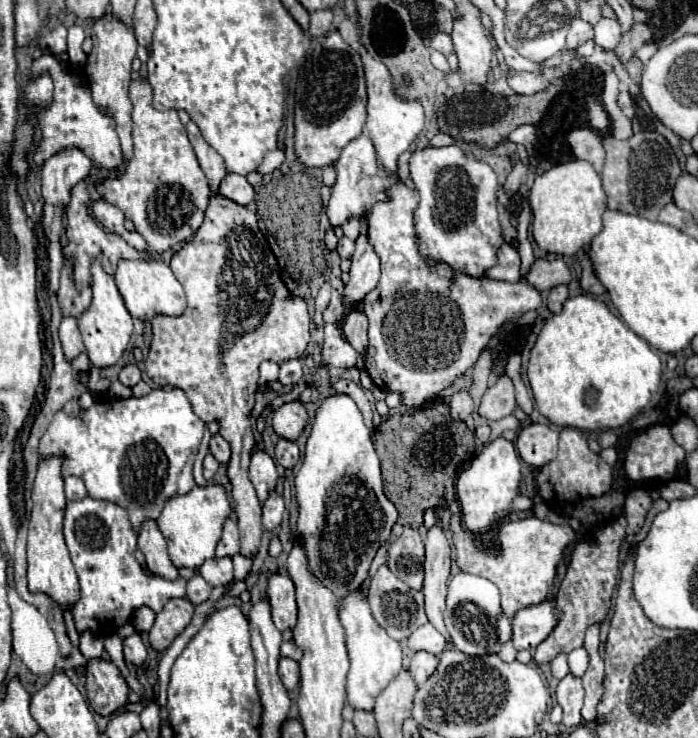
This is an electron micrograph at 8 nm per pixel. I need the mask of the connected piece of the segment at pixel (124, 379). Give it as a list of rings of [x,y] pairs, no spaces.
[[[126,364],[120,372],[120,382],[126,384],[126,386],[134,386],[140,382],[140,368],[136,364]]]

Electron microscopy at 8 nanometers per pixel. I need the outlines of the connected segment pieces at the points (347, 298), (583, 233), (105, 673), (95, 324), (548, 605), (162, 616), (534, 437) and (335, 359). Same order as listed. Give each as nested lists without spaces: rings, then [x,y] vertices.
[[[360,234],[356,238],[356,252],[352,256],[350,280],[344,290],[344,302],[358,304],[360,300],[364,300],[364,296],[376,288],[378,278],[380,278],[380,258],[374,252],[372,244],[368,242],[368,236]]]
[[[584,160],[558,164],[552,170],[536,176],[530,190],[532,206],[532,236],[540,250],[556,256],[574,256],[586,248],[602,230],[602,212],[606,210],[606,194],[600,174]]]
[[[94,658],[86,664],[86,690],[94,710],[102,716],[116,712],[128,702],[128,684],[118,666],[108,660]]]
[[[100,256],[92,264],[92,302],[86,308],[86,312],[82,312],[82,316],[78,318],[78,326],[80,326],[82,338],[84,338],[88,358],[98,368],[116,364],[132,336],[132,316],[130,316],[128,308],[124,306],[124,300],[116,288],[114,276],[104,272],[104,268],[100,264]]]
[[[542,600],[530,608],[520,608],[512,618],[512,642],[516,650],[534,650],[558,624],[560,610],[556,616],[556,600]]]
[[[186,598],[168,600],[160,614],[156,614],[154,626],[148,632],[148,642],[156,652],[164,652],[174,638],[190,624],[194,614],[194,604]]]
[[[530,424],[520,430],[516,448],[524,462],[542,468],[556,458],[558,432],[554,432],[546,424]]]
[[[332,324],[324,326],[322,360],[326,366],[340,366],[340,368],[356,368],[358,362],[358,352],[342,336],[342,330]]]

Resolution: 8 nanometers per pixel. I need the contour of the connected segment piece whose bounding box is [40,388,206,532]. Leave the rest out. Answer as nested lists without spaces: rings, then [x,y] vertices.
[[[154,388],[142,398],[94,402],[90,408],[80,410],[76,416],[68,416],[64,410],[58,410],[40,440],[40,454],[64,456],[62,476],[80,476],[92,498],[110,500],[128,510],[134,530],[140,530],[140,524],[148,518],[156,520],[164,504],[178,496],[190,492],[196,482],[192,476],[194,456],[202,442],[206,424],[192,410],[190,400],[180,388]]]

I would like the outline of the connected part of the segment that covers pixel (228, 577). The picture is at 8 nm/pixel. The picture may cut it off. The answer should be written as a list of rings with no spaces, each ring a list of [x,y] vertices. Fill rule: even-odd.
[[[210,558],[206,560],[198,572],[210,586],[220,586],[232,582],[232,558]]]

